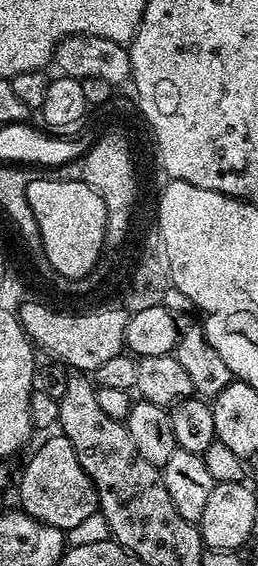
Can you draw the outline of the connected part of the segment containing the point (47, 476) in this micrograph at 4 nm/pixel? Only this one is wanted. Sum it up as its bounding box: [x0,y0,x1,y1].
[17,435,99,531]

